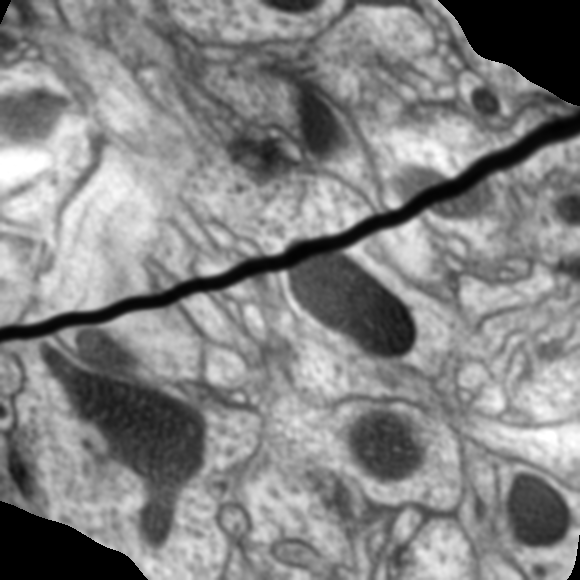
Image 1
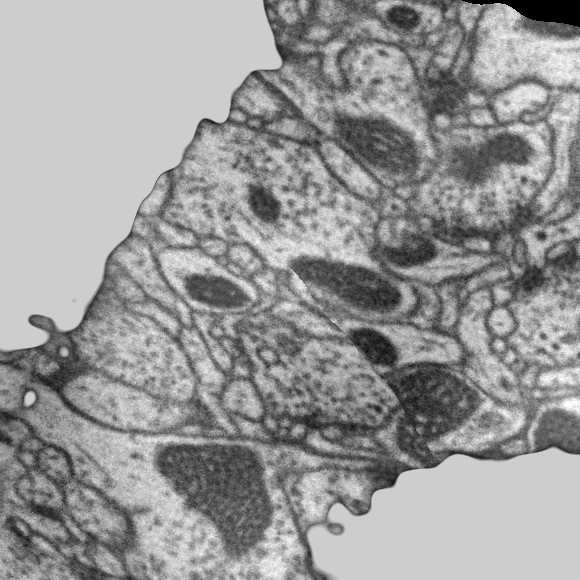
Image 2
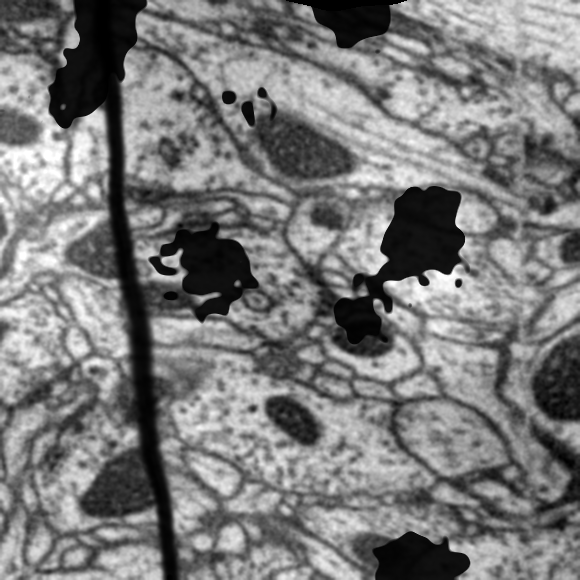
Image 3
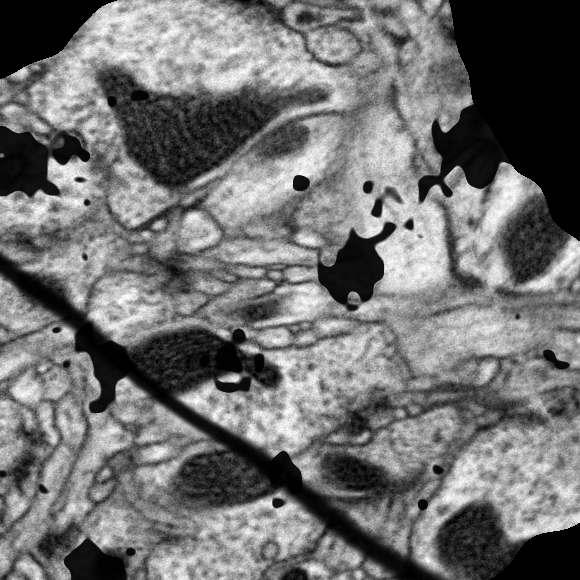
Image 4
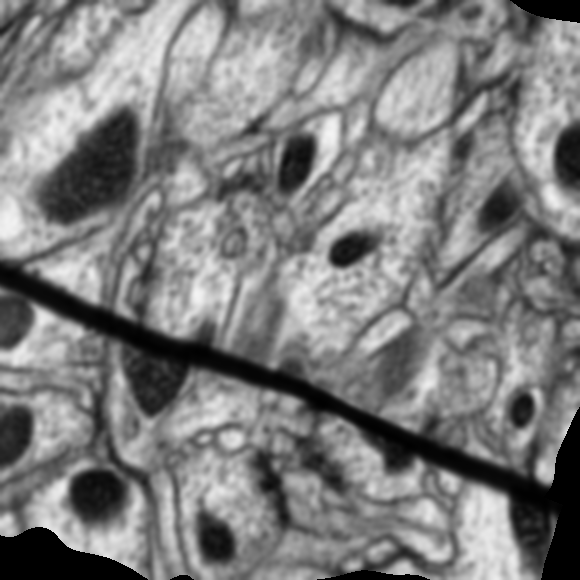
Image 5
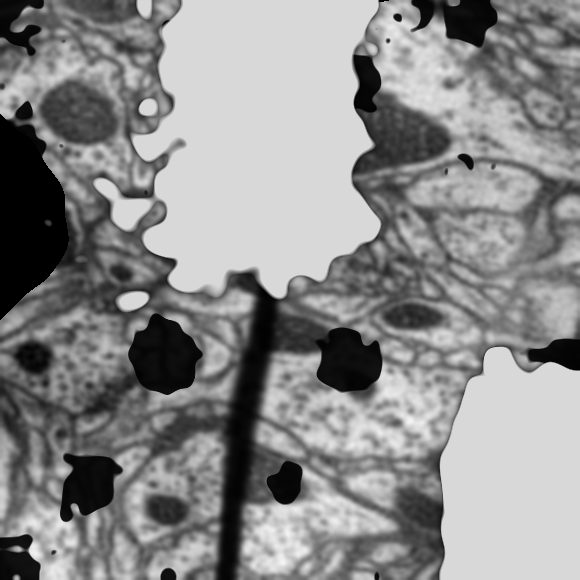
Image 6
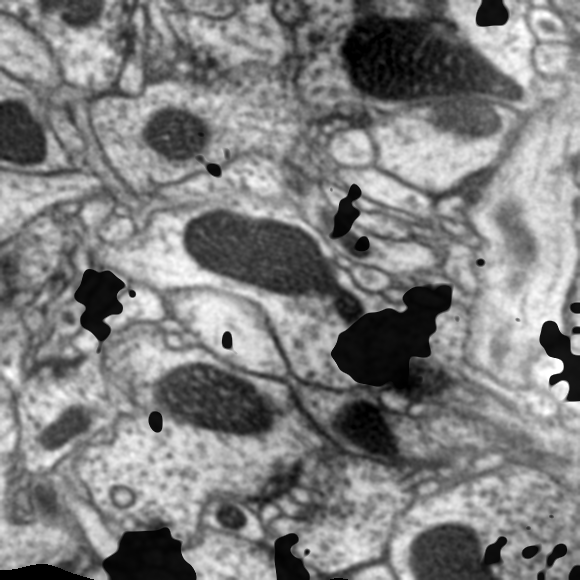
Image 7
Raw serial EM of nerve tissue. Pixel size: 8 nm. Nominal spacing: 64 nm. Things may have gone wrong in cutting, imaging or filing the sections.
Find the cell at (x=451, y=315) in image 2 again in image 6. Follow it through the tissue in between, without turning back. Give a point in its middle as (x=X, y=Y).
(x=217, y=355)

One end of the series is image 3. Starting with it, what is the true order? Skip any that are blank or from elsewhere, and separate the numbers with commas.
3, 5, 2, 6, 4, 1, 7

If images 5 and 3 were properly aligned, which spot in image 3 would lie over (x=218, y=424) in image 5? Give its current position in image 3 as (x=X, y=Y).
(x=82, y=323)

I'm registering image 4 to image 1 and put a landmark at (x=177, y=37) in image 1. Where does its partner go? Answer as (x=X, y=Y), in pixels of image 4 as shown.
(x=497, y=416)

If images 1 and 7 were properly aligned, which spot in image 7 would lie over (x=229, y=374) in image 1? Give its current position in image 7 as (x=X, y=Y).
(x=347, y=145)

